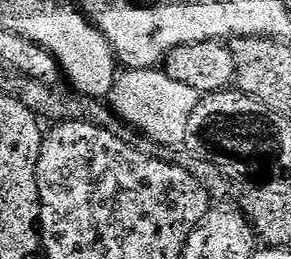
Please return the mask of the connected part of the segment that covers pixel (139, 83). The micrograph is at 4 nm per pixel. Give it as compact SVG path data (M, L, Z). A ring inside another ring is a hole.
M132 69L115 76L114 86L108 98L109 104L114 104L114 109L130 125L135 125L146 137L151 137L158 145L182 145L186 141L186 132L190 129L190 120L198 109L200 94L192 87L184 87L176 83L176 79L169 77L164 71L153 69Z

